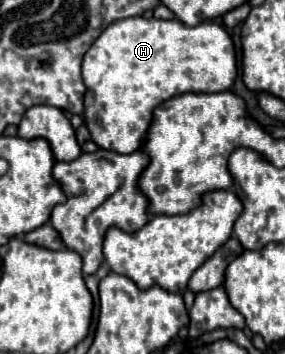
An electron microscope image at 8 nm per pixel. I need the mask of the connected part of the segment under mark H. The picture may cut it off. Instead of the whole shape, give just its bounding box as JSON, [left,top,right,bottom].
[83,16,237,154]

